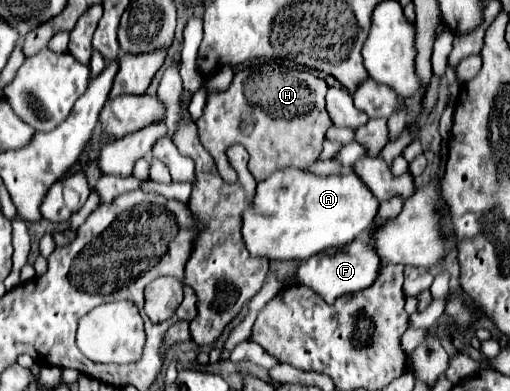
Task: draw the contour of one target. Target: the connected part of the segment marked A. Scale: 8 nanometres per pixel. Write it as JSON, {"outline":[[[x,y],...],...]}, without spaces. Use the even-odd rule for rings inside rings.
{"outline":[[[286,166],[258,184],[250,210],[242,214],[242,238],[250,254],[268,260],[306,260],[330,248],[342,248],[370,228],[378,200],[352,172],[318,176]]]}

